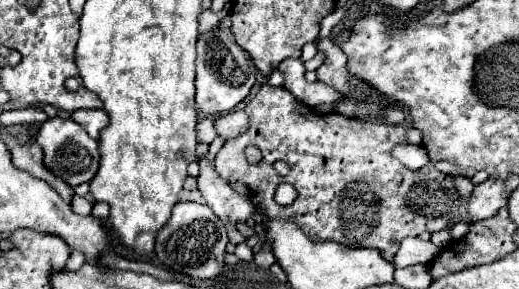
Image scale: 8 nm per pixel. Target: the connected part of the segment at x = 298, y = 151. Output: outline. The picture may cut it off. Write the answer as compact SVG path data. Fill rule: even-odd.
M263 84L255 98L245 106L249 114L251 126L245 134L231 138L223 144L223 148L215 156L217 172L231 182L243 182L251 190L253 204L263 204L267 216L283 216L295 218L297 224L307 230L313 240L335 240L349 248L377 248L387 262L393 262L399 244L407 236L419 236L423 230L439 232L459 222L469 222L467 200L455 190L455 182L451 176L439 172L435 162L419 170L409 170L393 156L393 148L399 144L407 144L407 128L401 124L381 124L381 122L361 122L345 116L319 114L305 104L299 104L285 88L273 88ZM247 146L257 146L263 154L261 162L249 164L245 150ZM275 160L285 160L291 166L287 176L279 176L273 170ZM281 182L289 182L297 190L297 198L289 206L279 206L273 196L275 188Z

